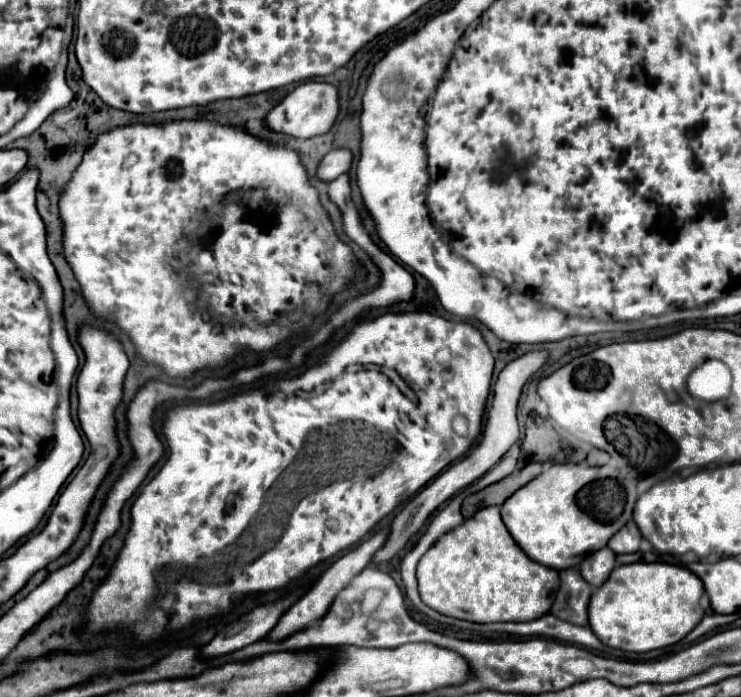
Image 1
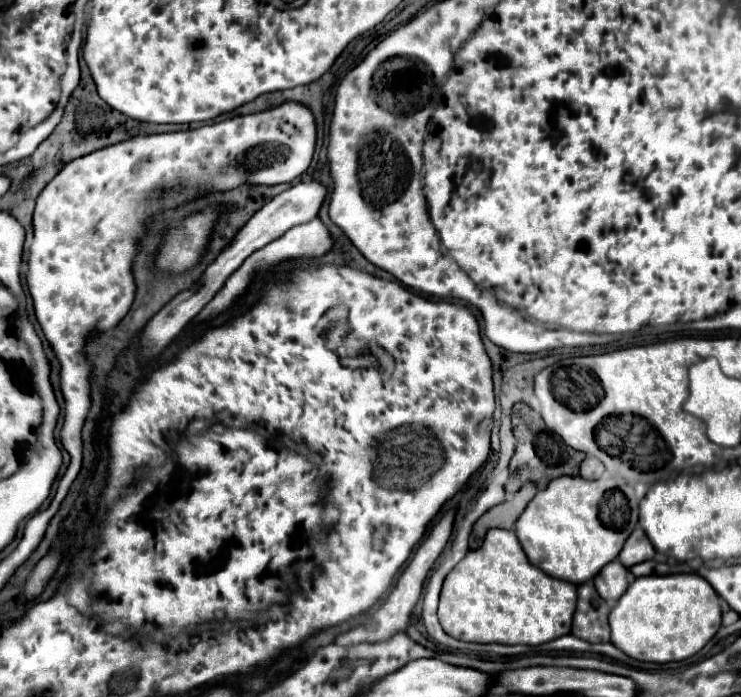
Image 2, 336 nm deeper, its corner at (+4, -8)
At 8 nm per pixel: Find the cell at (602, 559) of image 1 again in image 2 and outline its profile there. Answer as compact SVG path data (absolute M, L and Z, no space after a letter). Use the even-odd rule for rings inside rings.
M610 561L610 565L602 567L602 573L598 573L598 577L594 577L594 587L598 591L598 595L608 603L614 605L620 595L624 593L624 589L628 589L630 583L630 571L618 561Z

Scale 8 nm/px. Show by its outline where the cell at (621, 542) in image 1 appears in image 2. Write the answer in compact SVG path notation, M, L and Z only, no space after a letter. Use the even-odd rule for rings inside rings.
M638 527L634 529L634 533L626 539L626 545L622 547L622 553L618 555L618 561L624 565L624 567L632 567L636 563L642 563L646 559L652 559L654 557L654 547L650 545L646 533Z

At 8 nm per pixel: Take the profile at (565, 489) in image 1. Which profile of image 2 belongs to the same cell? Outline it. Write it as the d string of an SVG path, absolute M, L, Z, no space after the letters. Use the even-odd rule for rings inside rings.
M558 477L534 495L518 517L514 533L532 565L556 579L580 585L592 581L606 563L618 557L636 525L638 499L632 485L622 477L600 477L596 481Z

